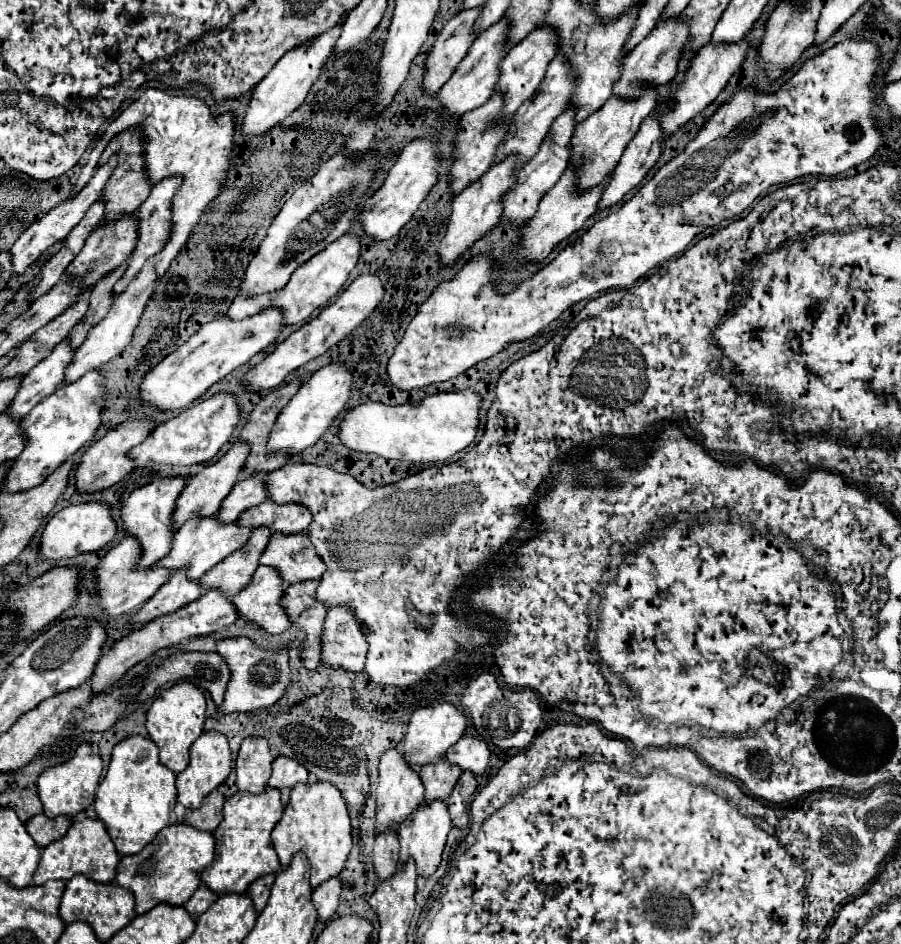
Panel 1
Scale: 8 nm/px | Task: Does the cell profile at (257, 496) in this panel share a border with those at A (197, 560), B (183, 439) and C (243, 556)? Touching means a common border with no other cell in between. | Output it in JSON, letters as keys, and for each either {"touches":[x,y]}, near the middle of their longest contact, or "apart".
{"A":{"touches":[223,522]},"B":"apart","C":"apart"}

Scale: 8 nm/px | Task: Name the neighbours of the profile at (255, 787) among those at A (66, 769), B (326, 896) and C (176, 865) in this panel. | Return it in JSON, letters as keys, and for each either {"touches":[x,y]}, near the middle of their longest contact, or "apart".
{"A":"apart","B":"apart","C":"apart"}

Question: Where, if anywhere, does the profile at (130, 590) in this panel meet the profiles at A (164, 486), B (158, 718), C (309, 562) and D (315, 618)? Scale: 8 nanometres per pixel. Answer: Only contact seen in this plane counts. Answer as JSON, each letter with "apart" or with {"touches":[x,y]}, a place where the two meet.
{"A":{"touches":[141,553]},"B":"apart","C":"apart","D":"apart"}

